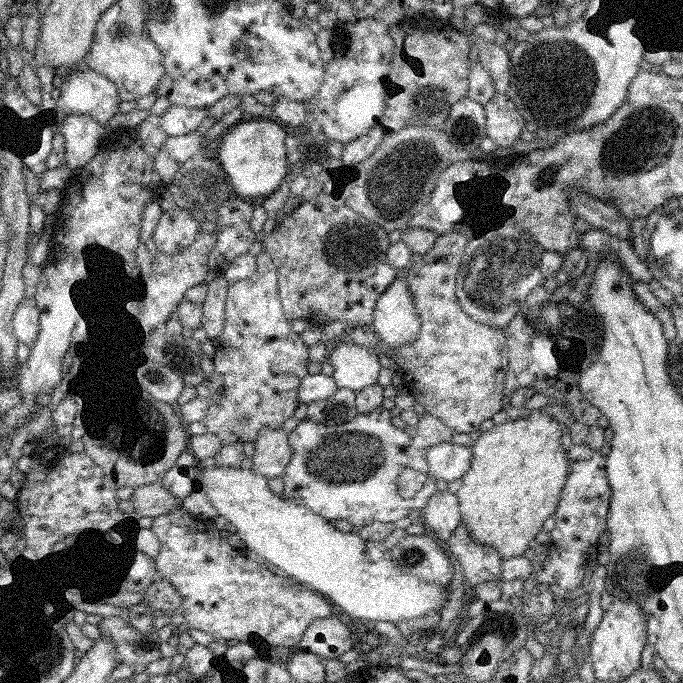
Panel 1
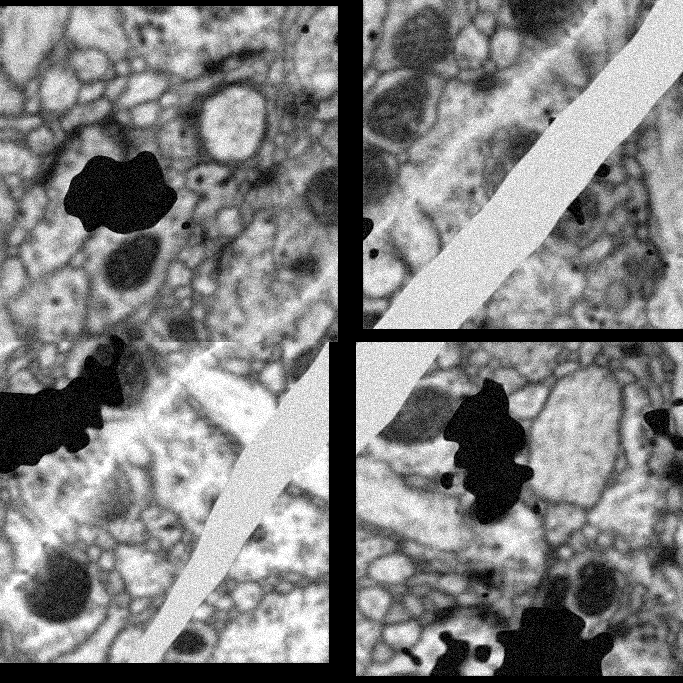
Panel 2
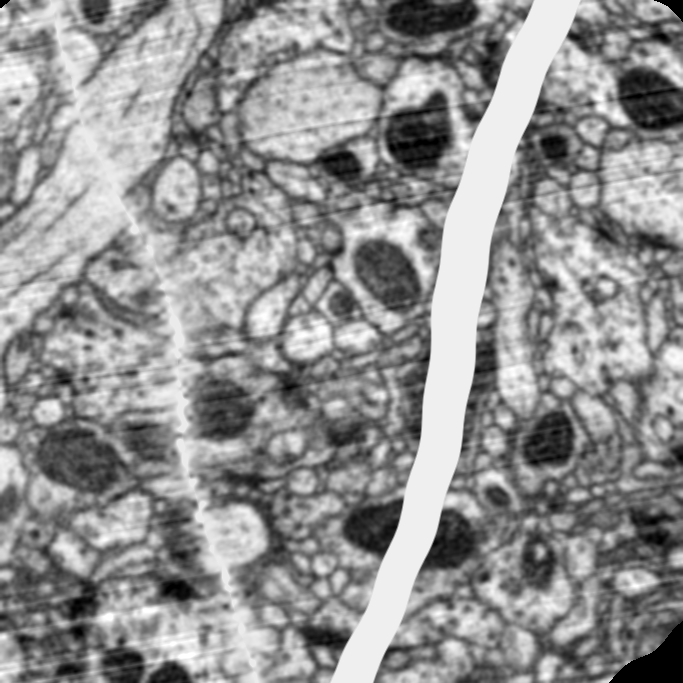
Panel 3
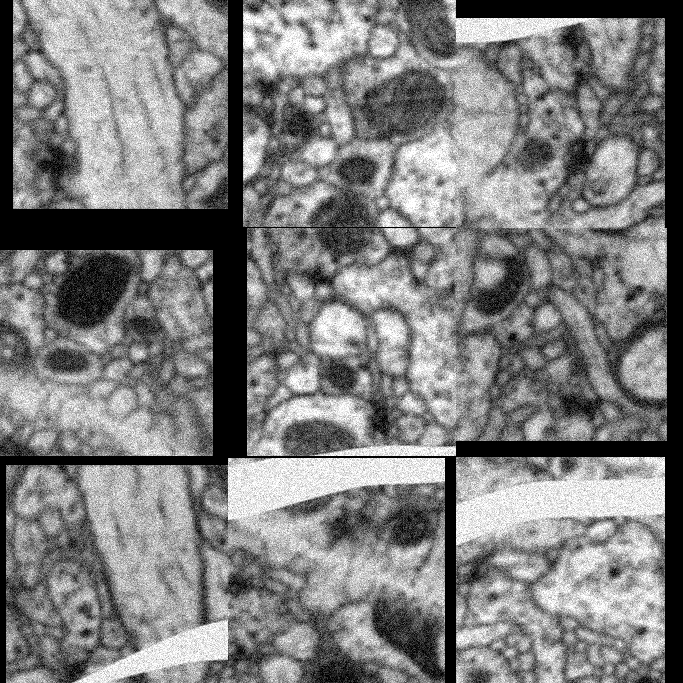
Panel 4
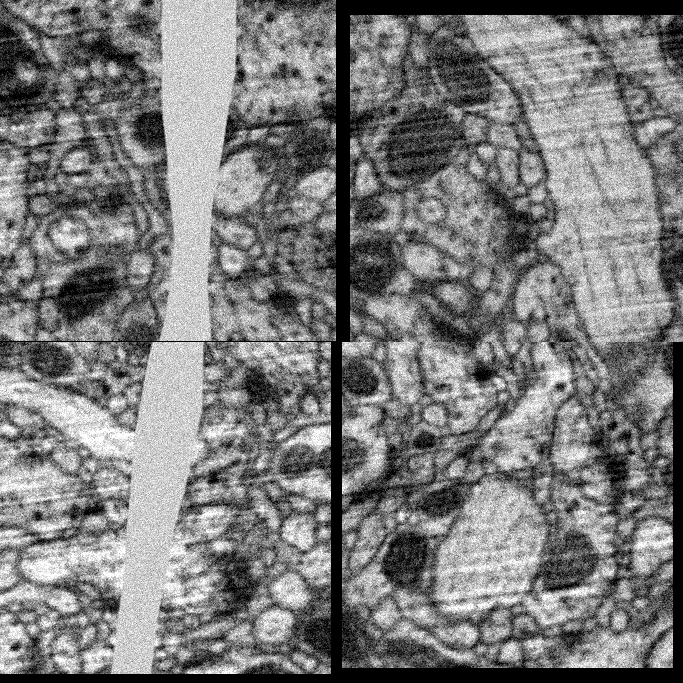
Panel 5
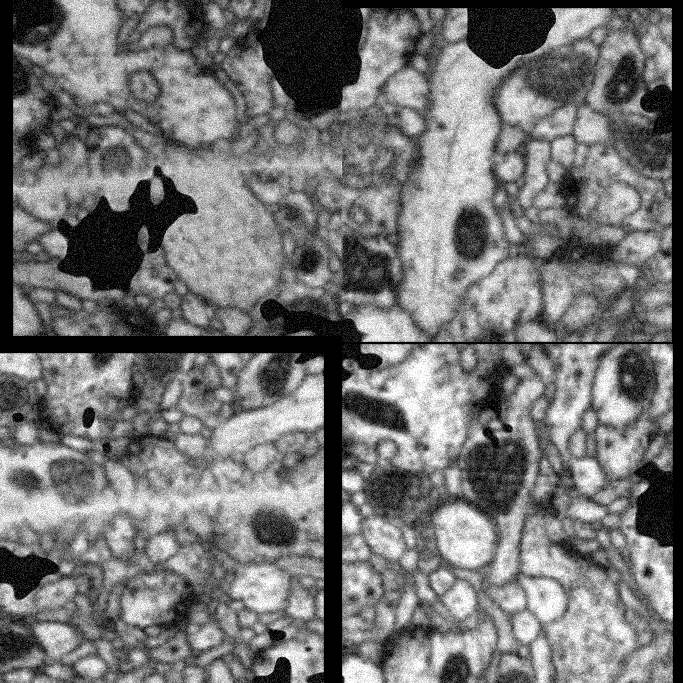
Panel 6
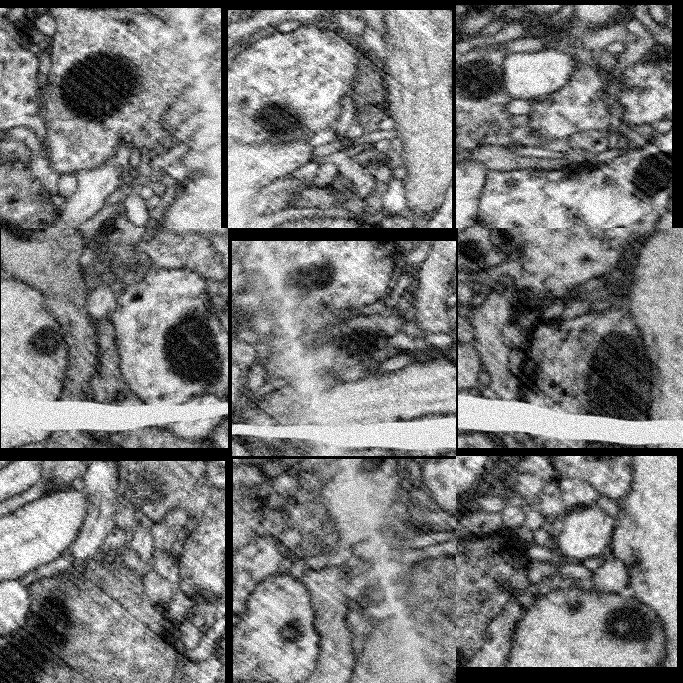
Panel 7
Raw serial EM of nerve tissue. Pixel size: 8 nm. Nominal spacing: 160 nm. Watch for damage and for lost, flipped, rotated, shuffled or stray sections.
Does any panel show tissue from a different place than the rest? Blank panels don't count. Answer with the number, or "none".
7

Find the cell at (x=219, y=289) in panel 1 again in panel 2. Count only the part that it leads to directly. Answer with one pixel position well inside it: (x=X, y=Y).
(x=205, y=276)

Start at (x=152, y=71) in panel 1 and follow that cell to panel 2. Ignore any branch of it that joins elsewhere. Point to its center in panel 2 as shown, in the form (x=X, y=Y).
(x=97, y=21)

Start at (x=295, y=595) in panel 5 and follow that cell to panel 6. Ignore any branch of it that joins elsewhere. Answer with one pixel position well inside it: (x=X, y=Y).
(x=55, y=596)

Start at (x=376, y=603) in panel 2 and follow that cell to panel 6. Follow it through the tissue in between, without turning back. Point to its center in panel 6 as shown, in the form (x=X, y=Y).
(x=58, y=640)

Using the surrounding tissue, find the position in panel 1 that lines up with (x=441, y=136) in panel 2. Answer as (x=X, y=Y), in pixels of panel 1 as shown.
(x=432, y=212)

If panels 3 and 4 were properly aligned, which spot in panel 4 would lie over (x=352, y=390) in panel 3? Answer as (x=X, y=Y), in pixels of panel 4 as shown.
(x=271, y=330)

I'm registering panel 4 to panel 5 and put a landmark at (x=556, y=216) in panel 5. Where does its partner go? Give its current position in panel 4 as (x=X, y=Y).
(x=68, y=150)

